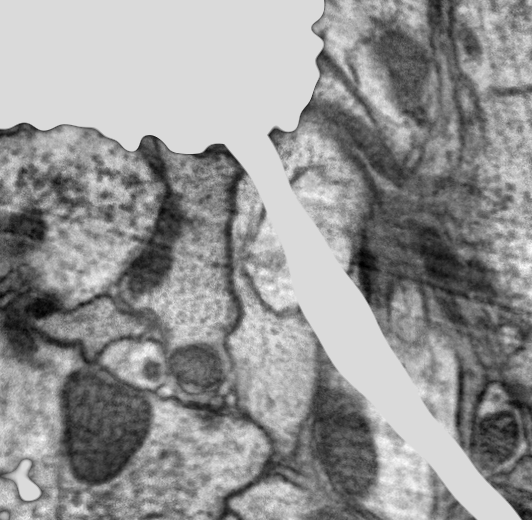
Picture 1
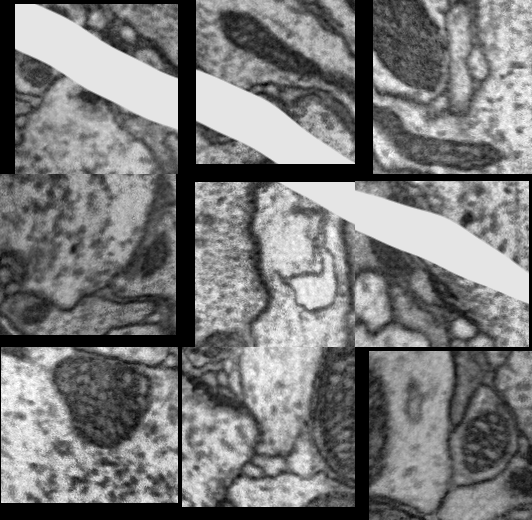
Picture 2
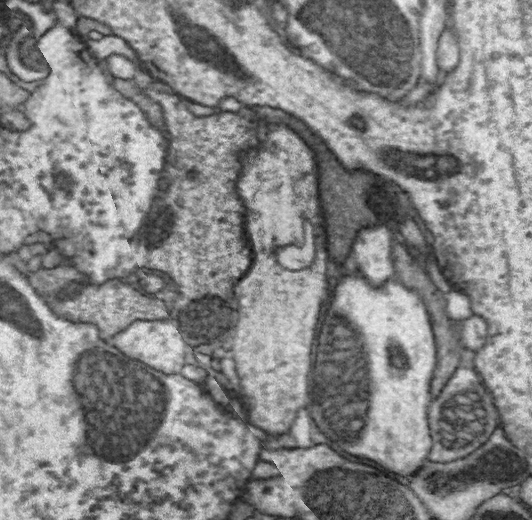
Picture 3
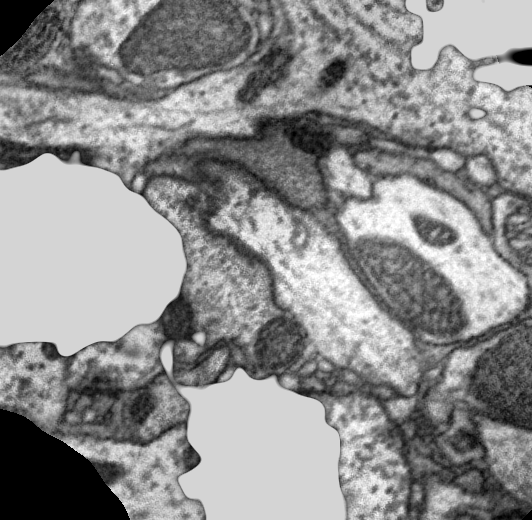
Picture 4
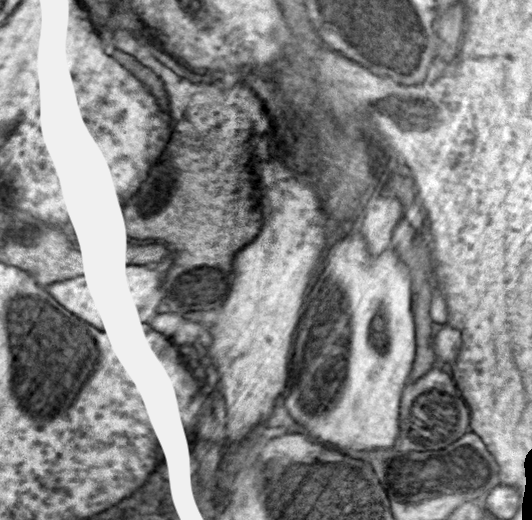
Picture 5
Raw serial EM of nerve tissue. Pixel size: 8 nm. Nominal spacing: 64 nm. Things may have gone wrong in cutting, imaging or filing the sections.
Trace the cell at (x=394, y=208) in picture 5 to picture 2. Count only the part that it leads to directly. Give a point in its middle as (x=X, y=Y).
(x=371, y=304)

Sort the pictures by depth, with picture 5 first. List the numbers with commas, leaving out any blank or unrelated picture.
5, 4, 3, 2, 1

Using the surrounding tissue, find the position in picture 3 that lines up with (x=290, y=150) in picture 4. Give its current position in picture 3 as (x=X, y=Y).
(x=353, y=188)

